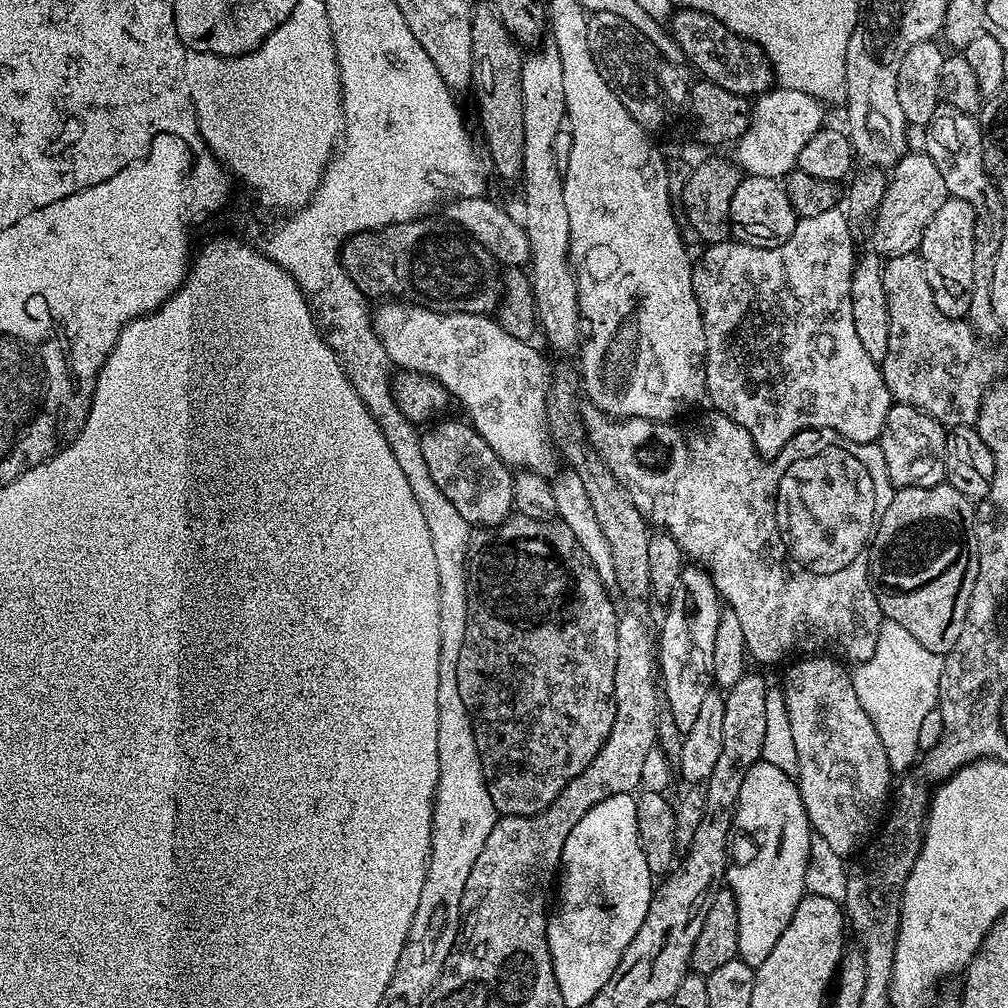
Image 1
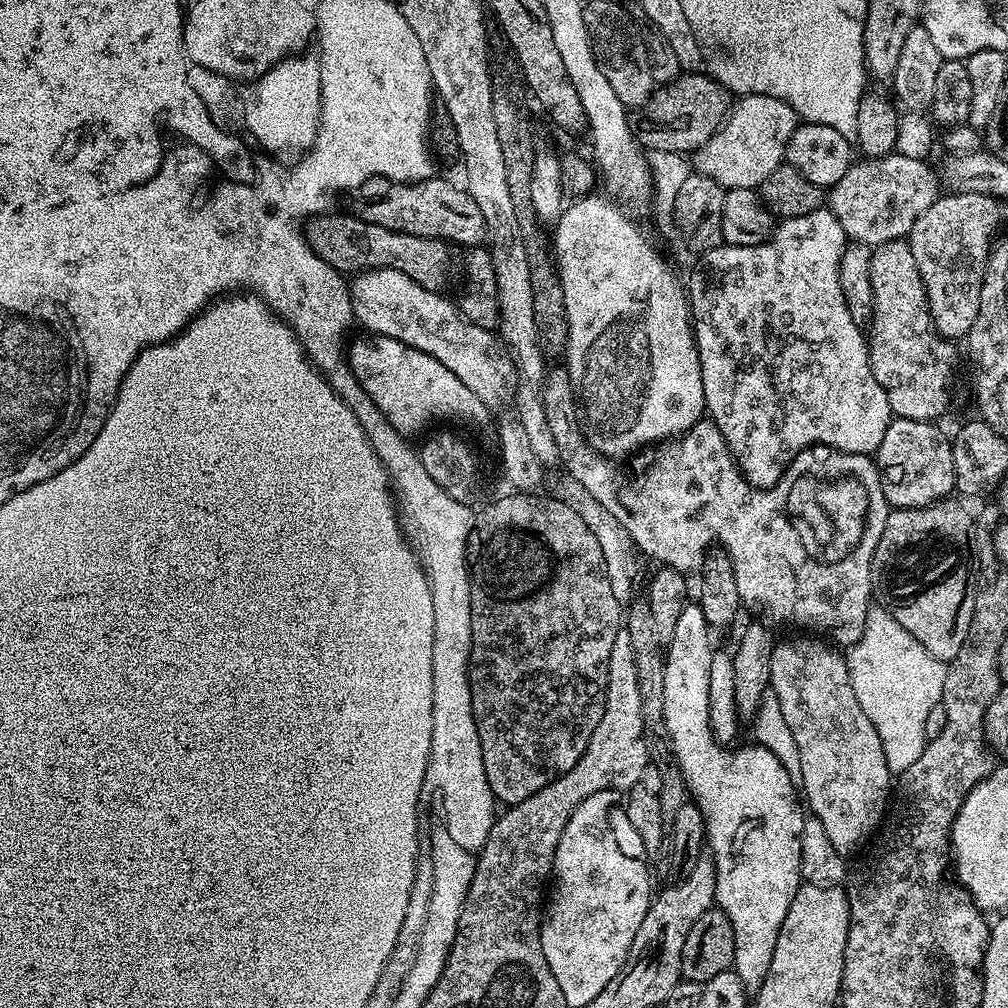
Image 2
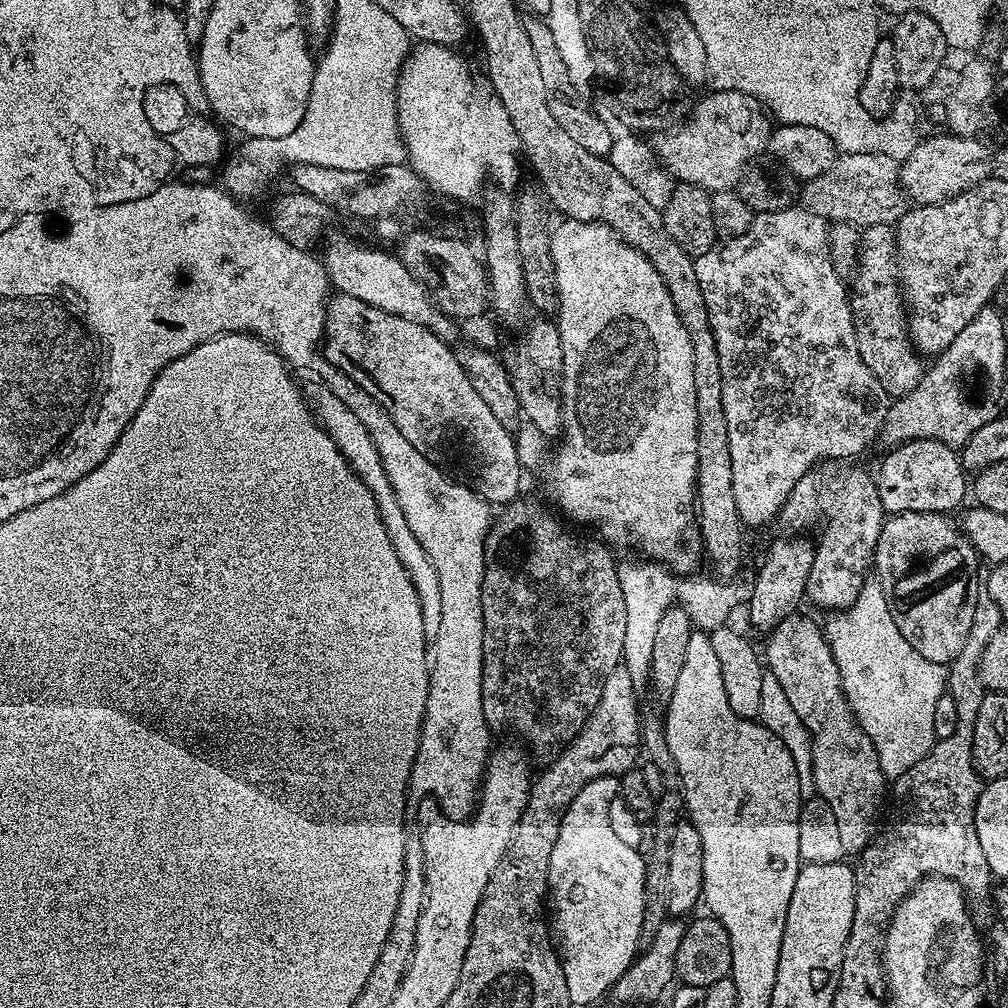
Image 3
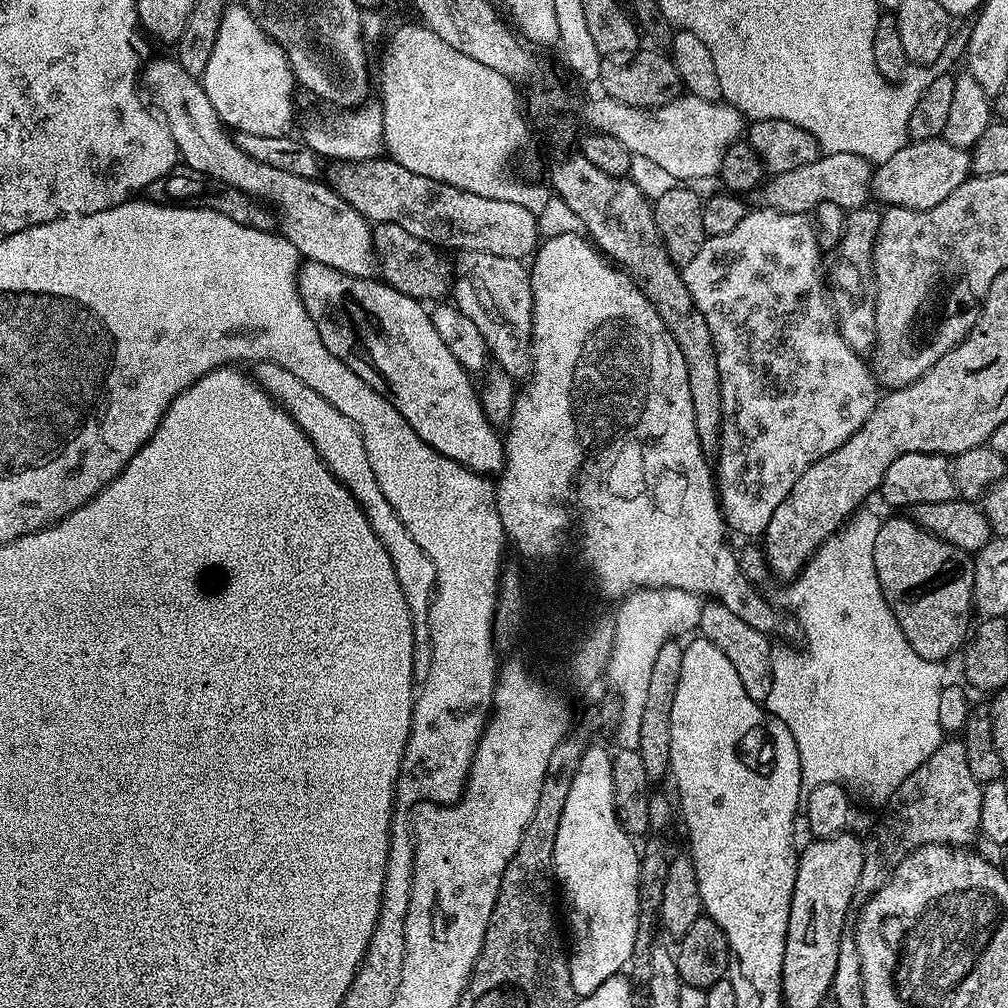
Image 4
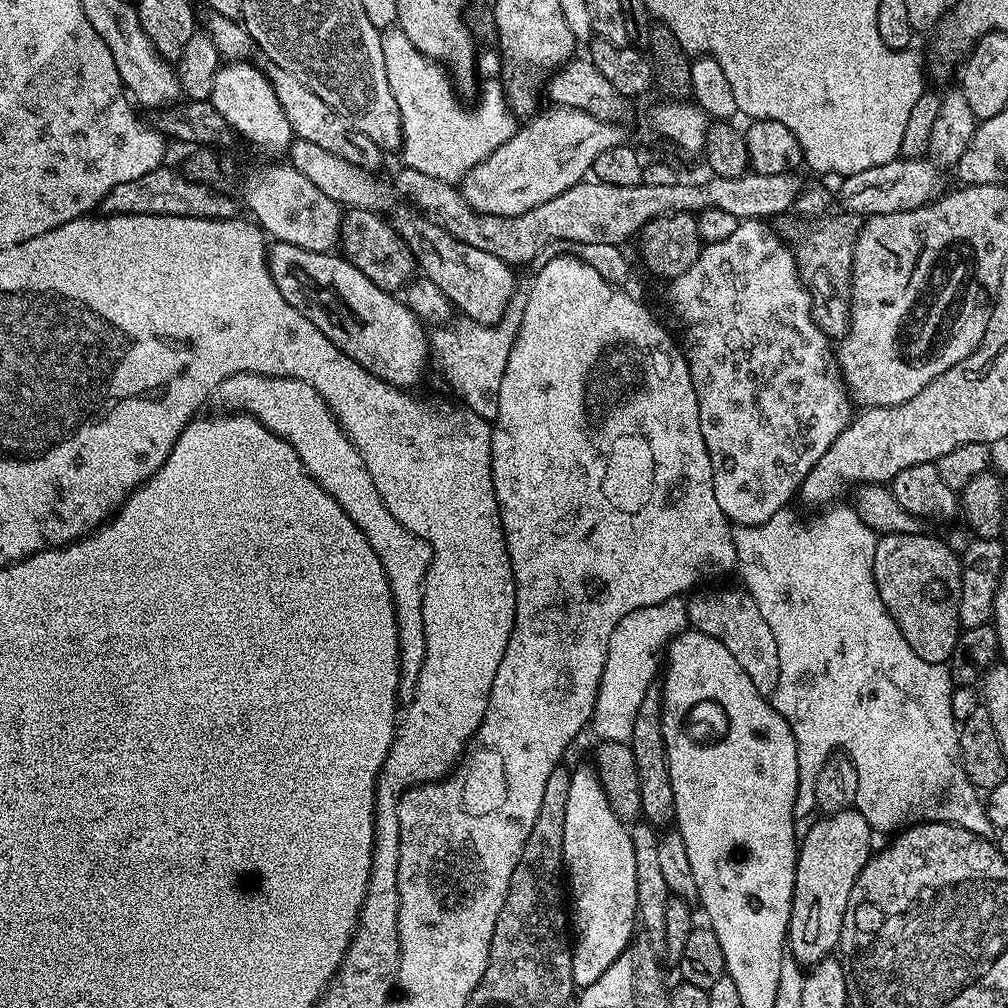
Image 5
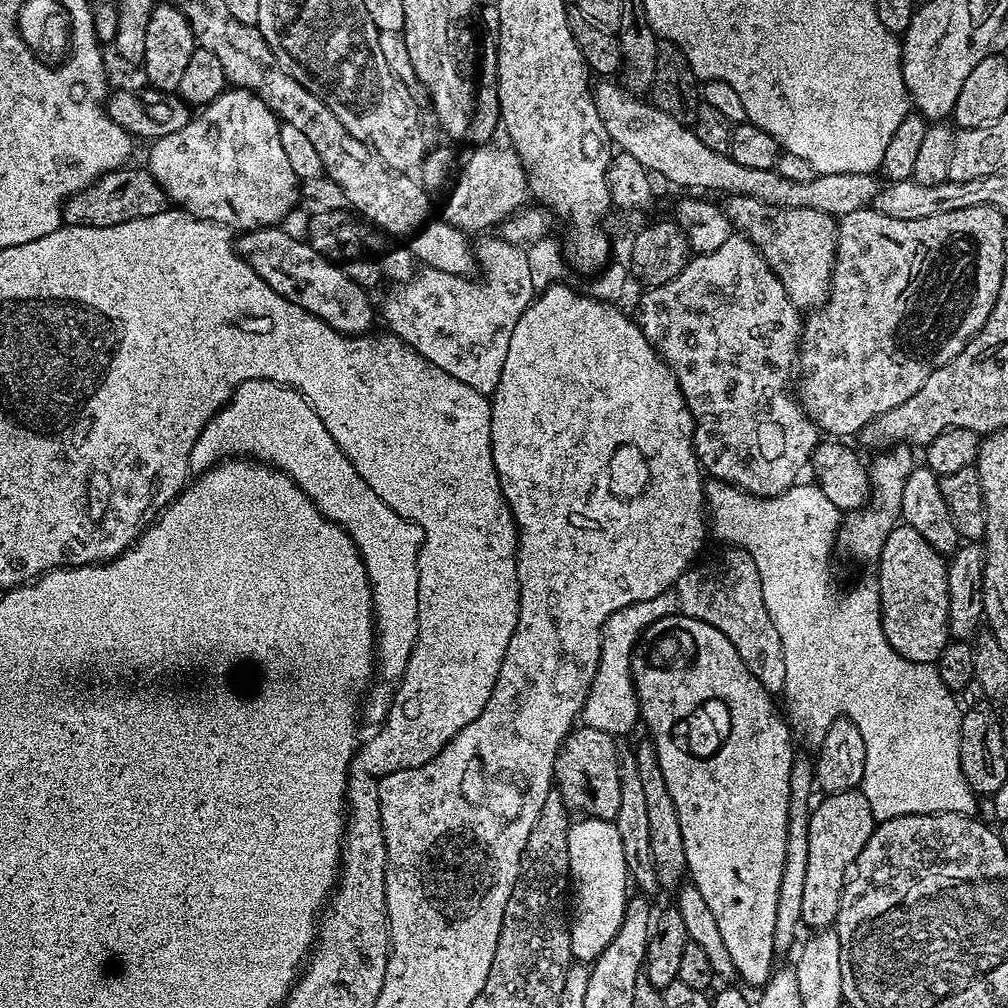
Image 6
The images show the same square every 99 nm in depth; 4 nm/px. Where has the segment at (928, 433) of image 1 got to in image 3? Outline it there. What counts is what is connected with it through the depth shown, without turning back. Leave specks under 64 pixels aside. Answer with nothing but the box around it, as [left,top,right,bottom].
[874,440,970,514]

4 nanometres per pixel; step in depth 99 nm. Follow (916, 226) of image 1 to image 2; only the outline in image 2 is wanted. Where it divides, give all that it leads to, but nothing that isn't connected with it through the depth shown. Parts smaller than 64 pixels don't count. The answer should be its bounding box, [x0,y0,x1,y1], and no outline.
[826,152,940,244]

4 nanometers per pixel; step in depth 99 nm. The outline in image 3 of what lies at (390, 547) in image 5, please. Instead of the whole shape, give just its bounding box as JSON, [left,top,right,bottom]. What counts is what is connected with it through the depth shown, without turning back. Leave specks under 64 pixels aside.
[302,379,442,646]

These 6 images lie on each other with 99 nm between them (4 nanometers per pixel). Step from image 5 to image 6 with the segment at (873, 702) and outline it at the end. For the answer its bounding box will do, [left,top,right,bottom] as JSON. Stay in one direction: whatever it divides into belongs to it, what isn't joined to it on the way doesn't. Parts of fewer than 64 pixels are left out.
[704,479,977,822]

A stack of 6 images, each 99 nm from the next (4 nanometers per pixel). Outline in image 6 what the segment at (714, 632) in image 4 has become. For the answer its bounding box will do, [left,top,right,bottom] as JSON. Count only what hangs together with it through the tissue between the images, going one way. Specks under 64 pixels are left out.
[674,546,786,694]

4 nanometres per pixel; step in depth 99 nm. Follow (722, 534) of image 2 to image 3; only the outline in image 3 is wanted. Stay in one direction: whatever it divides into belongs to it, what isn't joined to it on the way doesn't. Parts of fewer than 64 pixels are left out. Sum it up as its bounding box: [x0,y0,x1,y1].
[778,462,886,610]

